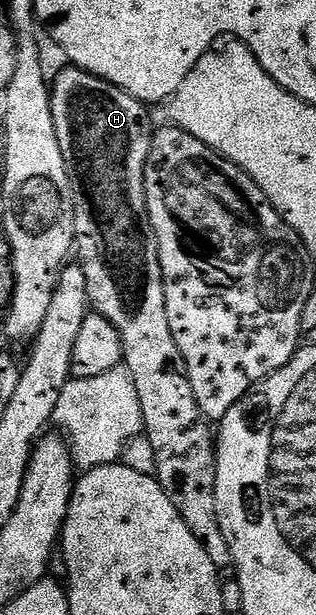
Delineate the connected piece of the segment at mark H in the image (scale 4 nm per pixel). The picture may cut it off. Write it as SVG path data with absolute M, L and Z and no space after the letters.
M67 66L51 81L52 117L62 146L64 161L72 179L74 218L76 219L75 255L86 274L88 303L99 315L105 316L118 330L124 343L123 367L134 378L138 402L142 406L143 435L154 446L156 480L166 490L166 498L174 502L174 510L182 514L182 522L190 526L190 534L202 542L210 562L221 570L232 568L230 546L222 534L216 505L216 446L209 421L201 416L190 378L184 369L184 359L170 334L166 318L166 294L160 265L160 251L146 206L146 162L150 154L154 124L150 112L126 90L106 82L75 66Z

